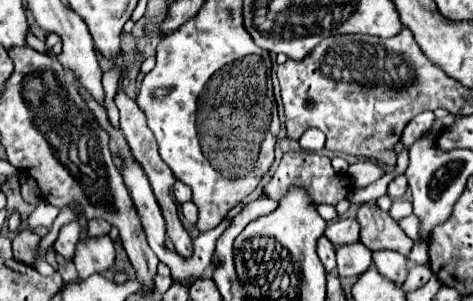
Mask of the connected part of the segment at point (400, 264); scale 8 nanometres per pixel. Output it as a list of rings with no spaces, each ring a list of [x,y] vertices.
[[[380,251],[380,253],[372,253],[372,259],[374,259],[374,267],[384,275],[388,277],[390,281],[402,285],[406,281],[406,257],[400,255],[400,253],[388,253],[388,251]]]

